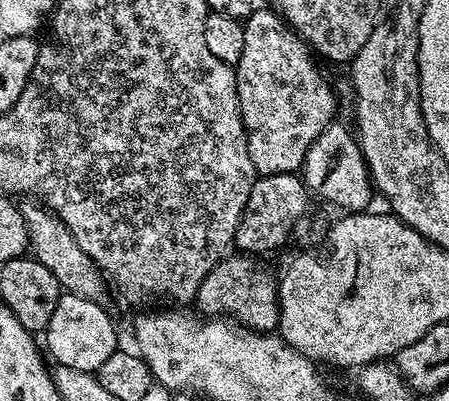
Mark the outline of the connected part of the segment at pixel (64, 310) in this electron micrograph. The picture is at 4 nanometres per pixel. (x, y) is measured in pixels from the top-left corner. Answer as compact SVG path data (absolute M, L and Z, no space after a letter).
M62 292L59 303L55 303L51 323L43 334L43 340L49 344L48 356L53 356L57 365L75 367L75 371L96 374L97 369L103 367L103 362L119 349L117 329L109 318L109 311L106 306L96 305L91 299Z

